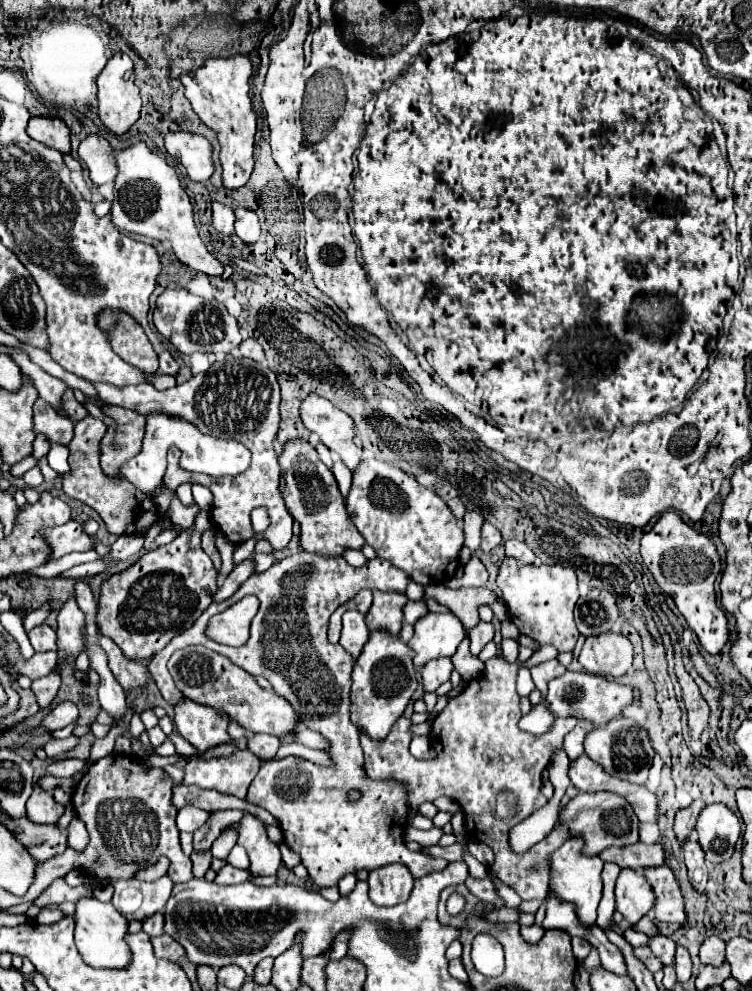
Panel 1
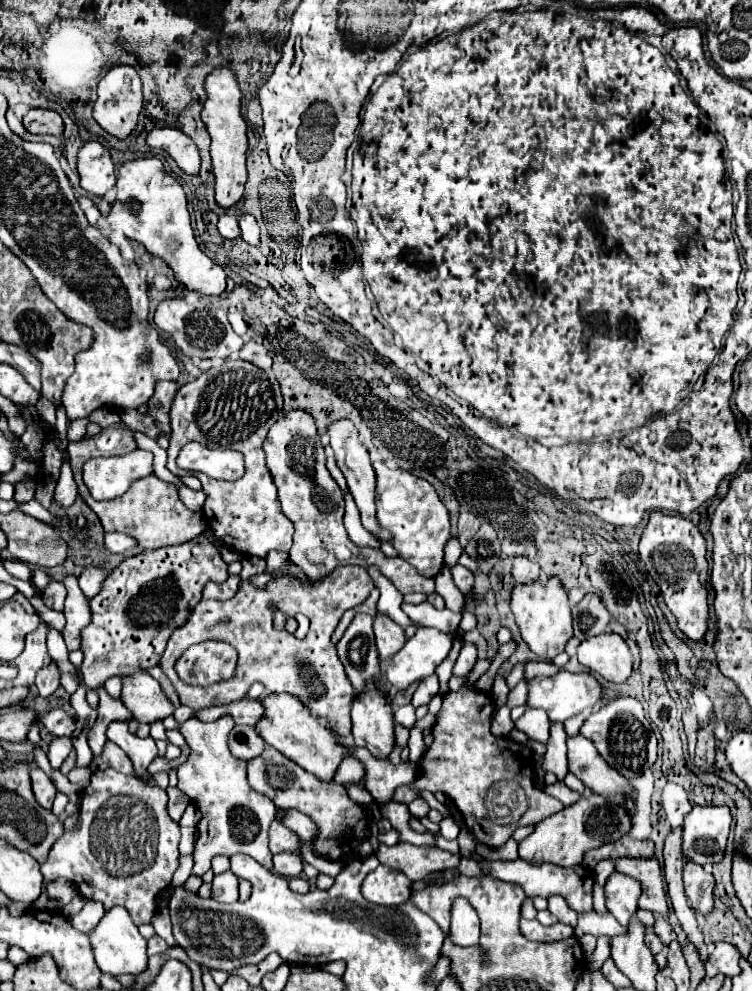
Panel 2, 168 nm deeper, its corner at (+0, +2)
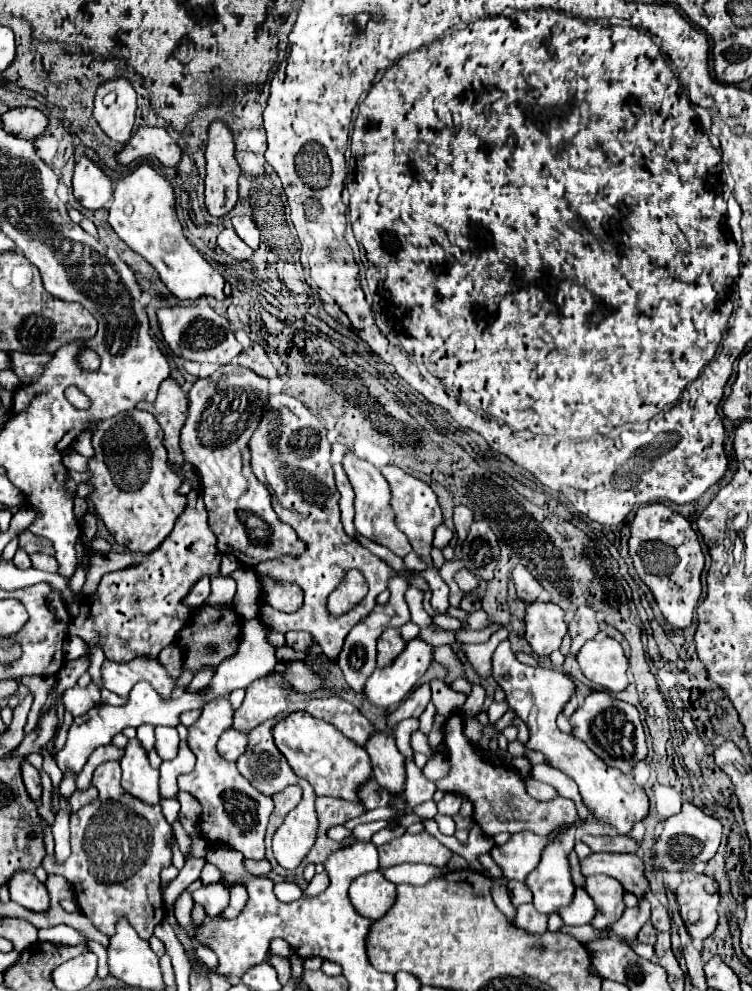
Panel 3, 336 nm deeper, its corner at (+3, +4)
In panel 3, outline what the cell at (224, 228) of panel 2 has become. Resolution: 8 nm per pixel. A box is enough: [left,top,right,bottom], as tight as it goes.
[217,224,253,260]

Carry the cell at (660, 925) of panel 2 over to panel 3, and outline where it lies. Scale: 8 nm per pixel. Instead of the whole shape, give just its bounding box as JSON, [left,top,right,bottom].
[651,904,671,930]

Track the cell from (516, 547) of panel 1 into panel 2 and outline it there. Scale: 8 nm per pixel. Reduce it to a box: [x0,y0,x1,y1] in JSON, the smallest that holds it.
[512,556,540,582]

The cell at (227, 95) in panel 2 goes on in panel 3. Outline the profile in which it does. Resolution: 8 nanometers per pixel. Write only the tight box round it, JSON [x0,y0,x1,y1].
[205,122,239,218]

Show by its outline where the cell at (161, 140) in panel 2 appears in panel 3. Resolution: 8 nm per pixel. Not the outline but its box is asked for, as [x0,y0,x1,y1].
[115,128,181,166]

